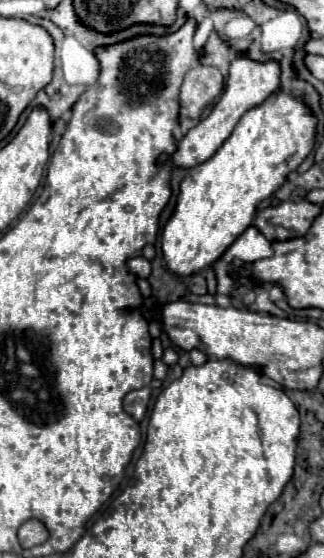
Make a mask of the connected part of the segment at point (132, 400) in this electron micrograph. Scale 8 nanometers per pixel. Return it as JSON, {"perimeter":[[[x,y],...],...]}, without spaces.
{"perimeter":[[[149,386],[129,392],[129,394],[123,398],[123,408],[125,408],[125,412],[127,412],[129,416],[133,416],[137,422],[141,422],[141,418],[145,416],[147,404],[149,404],[149,396],[151,396],[151,388],[149,388]]]}

